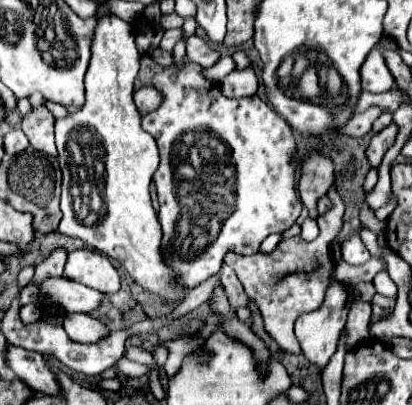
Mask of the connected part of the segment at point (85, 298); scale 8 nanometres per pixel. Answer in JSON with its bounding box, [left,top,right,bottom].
[40,279,104,313]

